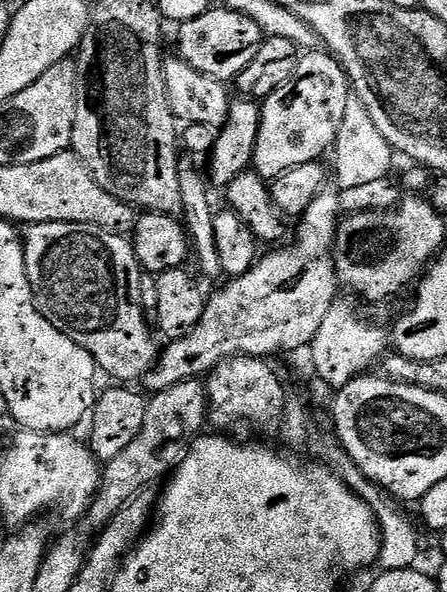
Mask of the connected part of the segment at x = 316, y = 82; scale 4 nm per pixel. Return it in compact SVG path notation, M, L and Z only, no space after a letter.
M309 52L309 54L300 59L298 64L297 75L291 82L286 83L285 86L281 86L278 90L269 98L264 99L261 106L261 127L259 128L259 136L257 137L257 143L255 144L255 152L253 153L252 169L257 171L266 180L272 180L278 178L283 172L287 172L291 168L299 168L299 164L311 164L318 160L324 159L324 154L327 155L334 149L337 141L337 133L340 130L340 125L343 124L343 118L346 115L347 98L351 91L349 84L349 75L346 74L345 69L341 67L341 63L328 52L320 52L321 54L313 54L317 52Z

